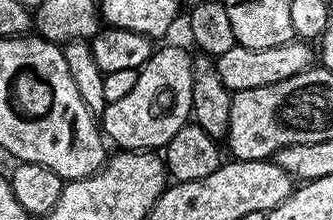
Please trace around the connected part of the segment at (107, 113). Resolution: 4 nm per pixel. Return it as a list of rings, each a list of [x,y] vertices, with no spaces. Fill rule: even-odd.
[[[159,48],[151,53],[149,62],[139,69],[137,83],[133,90],[125,94],[125,98],[117,98],[117,102],[108,104],[101,113],[101,131],[108,141],[119,150],[129,152],[146,152],[148,150],[166,149],[168,142],[192,119],[193,106],[193,62],[192,53],[183,48]]]

